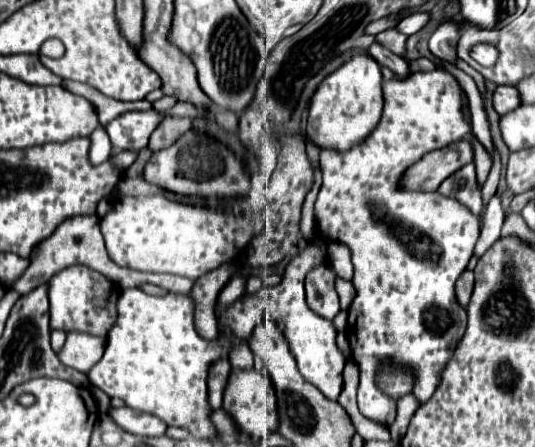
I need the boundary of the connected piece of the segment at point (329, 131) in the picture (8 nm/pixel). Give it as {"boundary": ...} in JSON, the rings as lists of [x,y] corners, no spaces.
{"boundary":[[[364,54],[354,56],[342,68],[322,80],[310,102],[306,138],[320,150],[350,150],[364,142],[382,116],[382,72],[380,64]]]}

